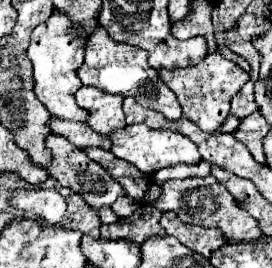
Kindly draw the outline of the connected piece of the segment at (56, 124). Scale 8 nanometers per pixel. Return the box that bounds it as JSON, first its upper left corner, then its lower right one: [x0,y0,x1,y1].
[48,116,112,150]

